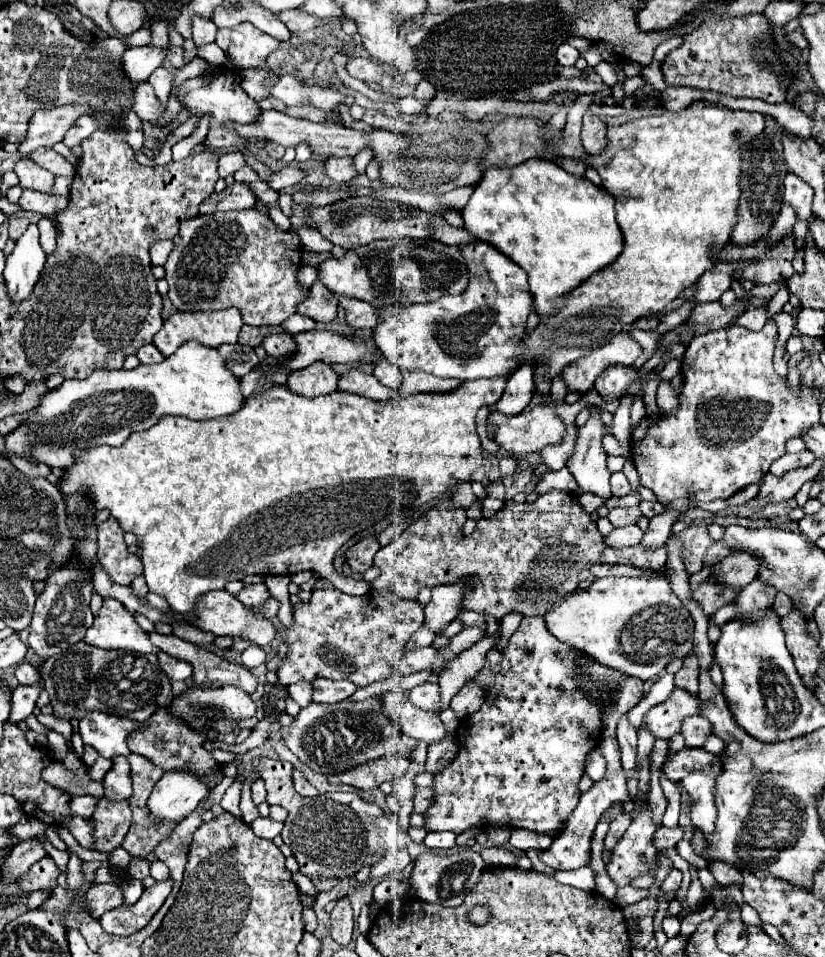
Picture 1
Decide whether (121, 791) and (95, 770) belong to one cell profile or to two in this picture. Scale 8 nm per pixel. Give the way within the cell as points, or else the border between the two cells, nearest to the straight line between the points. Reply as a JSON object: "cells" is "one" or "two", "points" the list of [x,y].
{"cells":"two","points":[[102,781],[105,777],[105,774],[107,774],[107,772],[109,772],[109,770],[114,766],[114,762],[112,761],[112,759]]}

